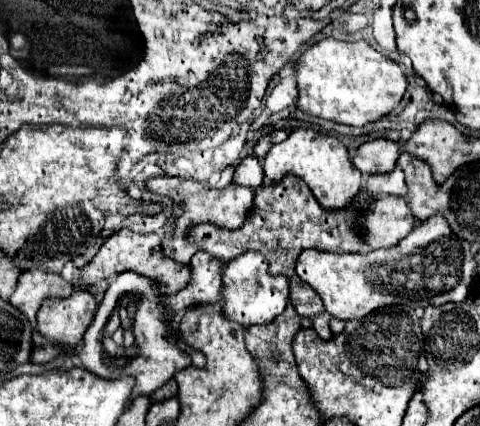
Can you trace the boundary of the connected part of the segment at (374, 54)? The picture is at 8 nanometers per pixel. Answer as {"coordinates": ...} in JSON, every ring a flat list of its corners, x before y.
{"coordinates":[[320,40,298,58,296,78,300,90,298,108,302,112,350,126,364,126,390,114,408,88,408,76,400,64,374,50,366,40]]}

